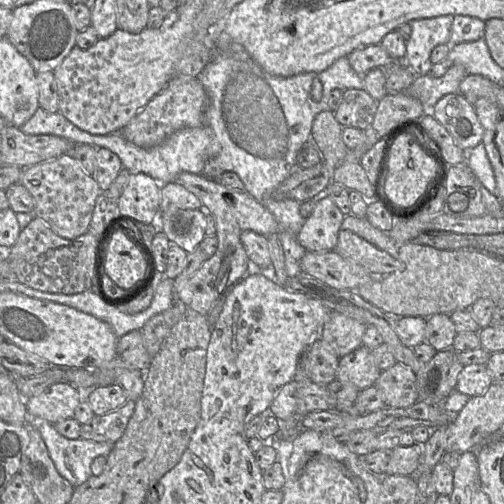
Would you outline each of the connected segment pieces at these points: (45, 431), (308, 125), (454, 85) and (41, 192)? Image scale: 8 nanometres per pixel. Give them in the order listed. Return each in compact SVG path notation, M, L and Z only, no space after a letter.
M30 417L28 426L38 429L57 471L74 487L93 475L93 460L99 456L107 457L114 445L82 438L68 439L58 433L53 424L33 417Z
M232 43L224 53L217 53L199 74L198 78L208 96L208 108L205 113L205 124L196 128L184 128L176 131L163 143L153 148L145 149L127 141L120 133L94 135L75 126L60 112L50 113L38 107L34 115L20 128L28 135L50 134L65 138L75 144L89 144L95 148L107 148L121 160L123 168L131 174L145 173L160 184L174 182L175 177L182 172L202 174L209 159L215 159L216 165L224 172L235 172L244 184L244 190L262 203L276 218L279 225L279 237L284 251L285 268L288 277L299 275L302 270L301 259L307 250L298 242L297 234L305 223L300 214L298 202L289 198L275 198L275 191L296 169L297 153L304 143L312 136L312 125L315 116L328 110L330 92L334 89L364 89L364 75L357 74L351 67L348 58L337 59L330 67L321 72L310 72L278 77L264 71L255 63L244 48Z
M453 64L447 72L439 77L432 77L429 73L417 76L405 94L417 98L423 105L425 113L433 115L435 104L443 96L457 93L461 81L468 75L462 65Z
M69 153L21 169L19 183L34 199L35 216L66 239L75 239L89 230L96 199L102 191L95 178L84 171L80 161Z

